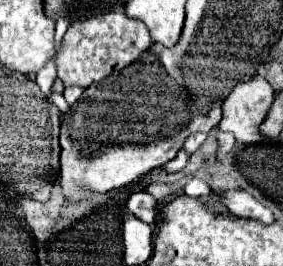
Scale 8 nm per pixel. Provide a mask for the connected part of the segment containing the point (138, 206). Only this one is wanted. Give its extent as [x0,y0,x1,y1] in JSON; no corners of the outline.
[126,190,158,224]

